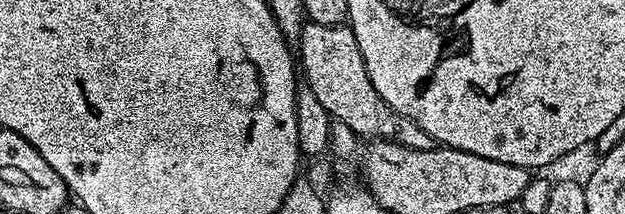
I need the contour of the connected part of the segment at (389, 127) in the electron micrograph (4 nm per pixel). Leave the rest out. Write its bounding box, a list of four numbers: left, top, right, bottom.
[299,20,435,151]

